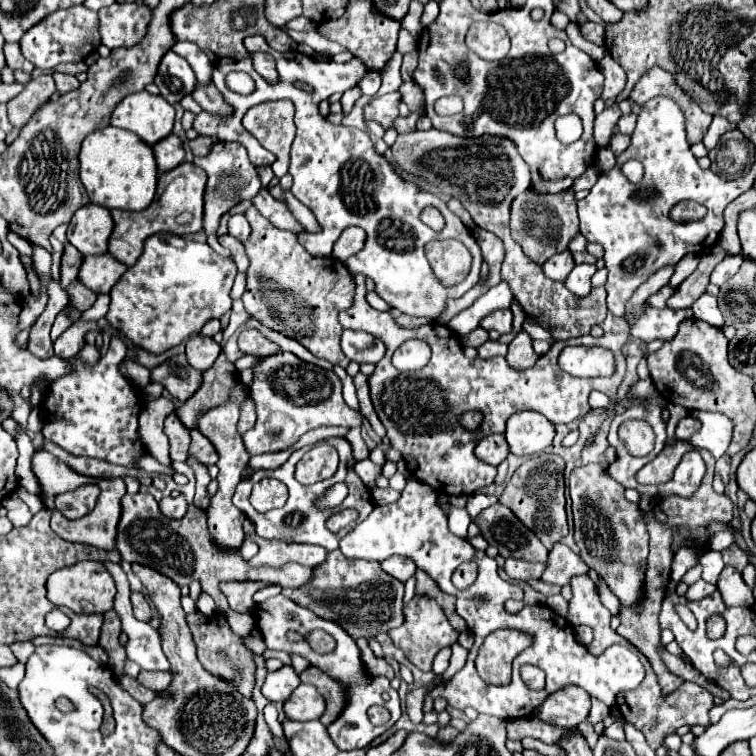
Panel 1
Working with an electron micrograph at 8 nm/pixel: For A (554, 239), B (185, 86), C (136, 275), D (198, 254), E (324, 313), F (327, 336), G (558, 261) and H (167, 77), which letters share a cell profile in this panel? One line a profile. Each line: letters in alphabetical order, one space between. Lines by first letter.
A
B H
C D
E F
G

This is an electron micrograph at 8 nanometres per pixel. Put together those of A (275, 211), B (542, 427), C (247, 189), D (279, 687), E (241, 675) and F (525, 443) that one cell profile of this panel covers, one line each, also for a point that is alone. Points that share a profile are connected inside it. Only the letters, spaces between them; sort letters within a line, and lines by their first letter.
A
B F
C
D
E

